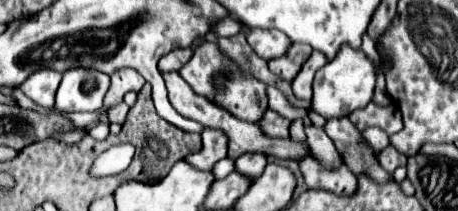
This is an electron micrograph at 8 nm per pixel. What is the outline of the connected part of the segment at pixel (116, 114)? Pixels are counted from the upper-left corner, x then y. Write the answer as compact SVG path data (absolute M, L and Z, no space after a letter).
M121 102L108 110L108 119L110 123L122 125L125 120L130 107Z

